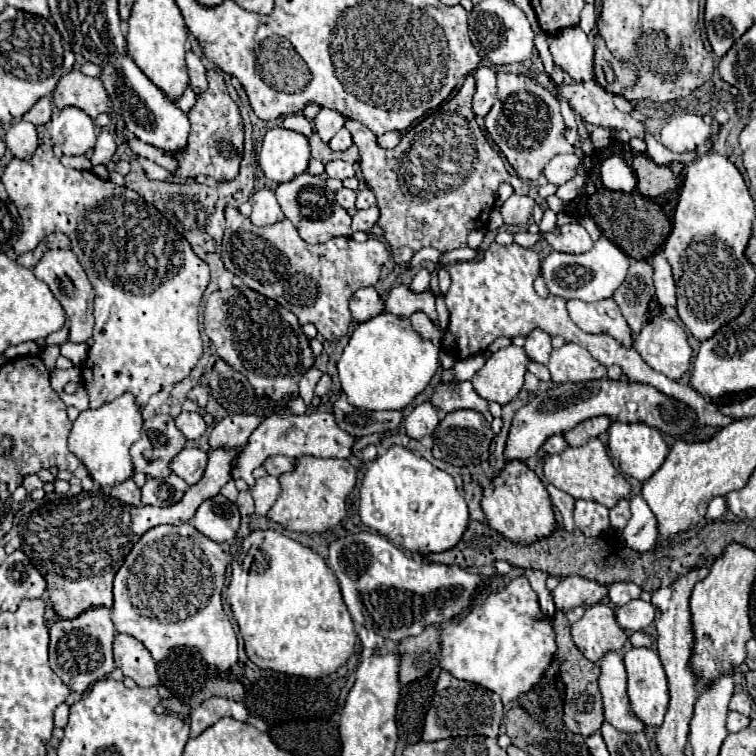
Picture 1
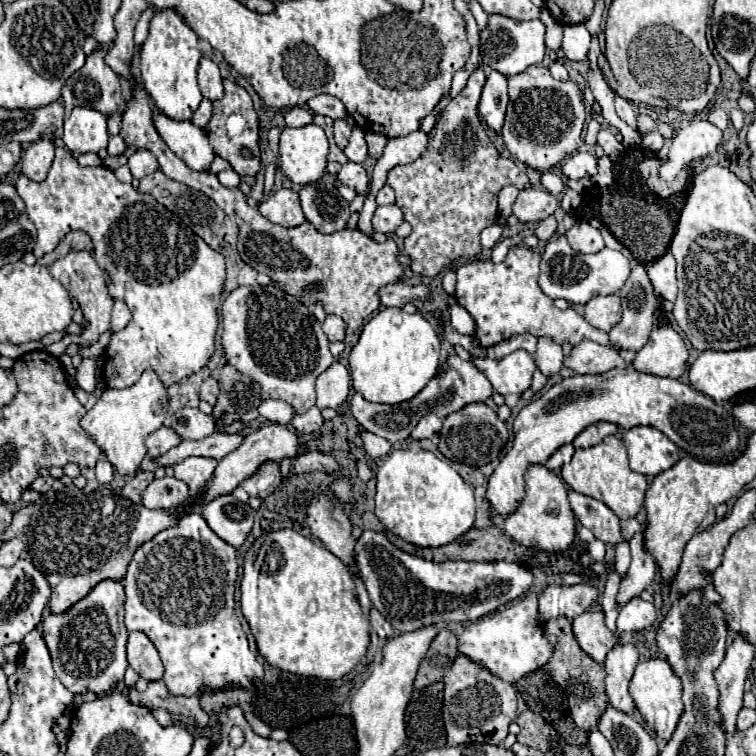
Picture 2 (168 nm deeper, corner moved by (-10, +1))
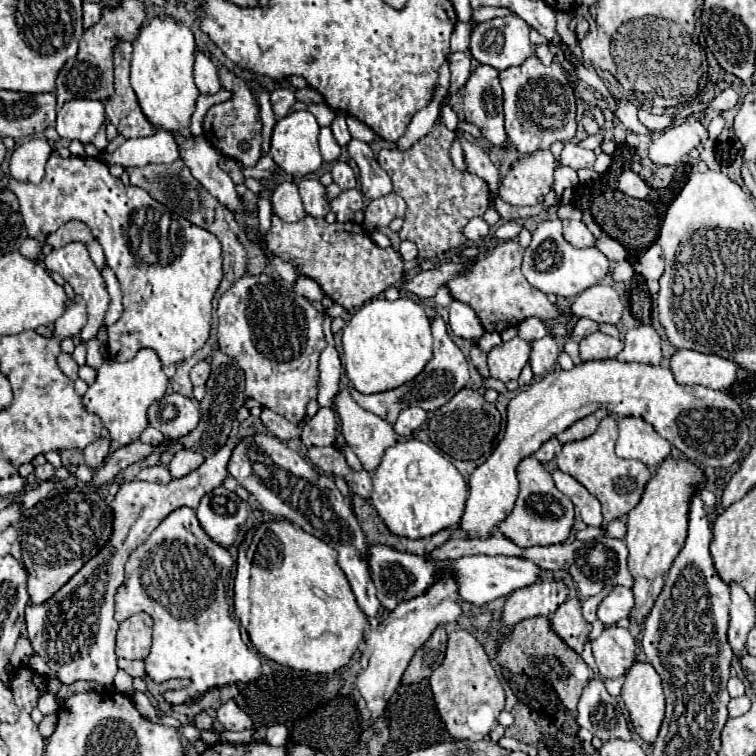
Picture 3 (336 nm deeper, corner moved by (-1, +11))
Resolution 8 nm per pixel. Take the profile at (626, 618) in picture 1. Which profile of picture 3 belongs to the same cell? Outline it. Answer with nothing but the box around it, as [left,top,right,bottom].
[597,586,635,626]

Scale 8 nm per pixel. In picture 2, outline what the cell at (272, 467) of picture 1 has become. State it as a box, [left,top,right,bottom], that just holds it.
[292,452,340,474]

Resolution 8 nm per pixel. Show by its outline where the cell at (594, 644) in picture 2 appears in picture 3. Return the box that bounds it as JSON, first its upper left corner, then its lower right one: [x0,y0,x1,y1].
[551,598,591,654]

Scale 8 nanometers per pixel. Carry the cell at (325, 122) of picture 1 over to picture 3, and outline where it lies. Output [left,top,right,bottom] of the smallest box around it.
[331,116,351,148]

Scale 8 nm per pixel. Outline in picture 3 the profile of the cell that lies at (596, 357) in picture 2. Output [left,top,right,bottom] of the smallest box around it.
[579,332,623,362]

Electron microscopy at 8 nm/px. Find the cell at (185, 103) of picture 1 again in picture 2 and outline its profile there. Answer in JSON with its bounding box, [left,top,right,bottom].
[192,98,212,128]

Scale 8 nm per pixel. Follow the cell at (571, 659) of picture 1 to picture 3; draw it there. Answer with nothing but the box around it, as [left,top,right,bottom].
[497,616,593,712]

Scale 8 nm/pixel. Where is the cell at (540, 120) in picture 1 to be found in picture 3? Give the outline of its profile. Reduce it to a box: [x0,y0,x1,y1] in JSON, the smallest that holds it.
[499,54,575,154]

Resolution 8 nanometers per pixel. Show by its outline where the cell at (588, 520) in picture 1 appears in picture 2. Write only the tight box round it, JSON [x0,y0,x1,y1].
[568,490,630,576]

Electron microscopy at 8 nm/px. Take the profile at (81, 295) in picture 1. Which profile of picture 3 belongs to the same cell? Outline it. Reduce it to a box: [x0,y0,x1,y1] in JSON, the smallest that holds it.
[45,242,110,342]

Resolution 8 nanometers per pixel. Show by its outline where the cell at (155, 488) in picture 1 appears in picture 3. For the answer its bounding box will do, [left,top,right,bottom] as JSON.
[137,466,171,484]

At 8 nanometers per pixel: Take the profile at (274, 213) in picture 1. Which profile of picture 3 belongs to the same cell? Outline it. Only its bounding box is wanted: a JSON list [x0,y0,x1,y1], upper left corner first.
[271,182,305,222]

